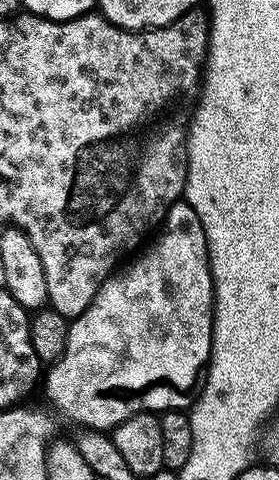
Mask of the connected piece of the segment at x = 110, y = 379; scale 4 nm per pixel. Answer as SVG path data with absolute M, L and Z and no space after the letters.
M187 203L174 206L164 220L158 236L136 259L137 261L129 269L121 268L113 275L96 296L96 302L81 317L75 318L71 322L68 330L67 351L49 368L52 369L49 373L47 370L46 385L48 381L48 397L52 400L53 407L62 416L69 417L74 424L80 425L76 427L87 427L92 431L115 431L120 425L126 424L132 417L140 414L163 415L188 411L195 406L198 400L198 390L201 388L202 378L212 360L212 328L216 322L216 285L212 281L212 260L208 257L208 240L206 231L198 219L198 211L194 211L194 207L190 207Z

